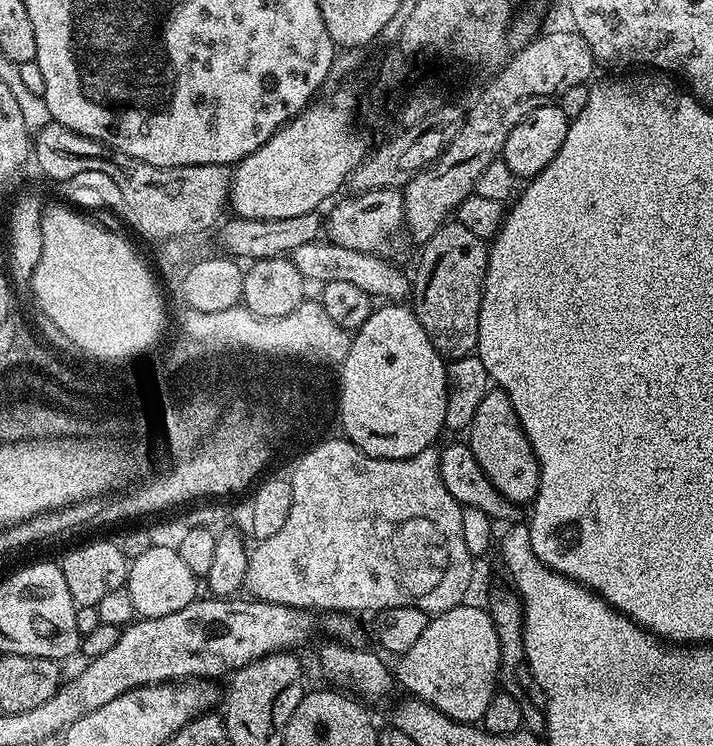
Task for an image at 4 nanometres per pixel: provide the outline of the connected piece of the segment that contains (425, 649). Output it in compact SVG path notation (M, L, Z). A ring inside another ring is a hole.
M471 602L433 615L426 630L394 664L394 676L409 697L426 702L463 724L483 721L490 698L498 691L500 651L491 616Z

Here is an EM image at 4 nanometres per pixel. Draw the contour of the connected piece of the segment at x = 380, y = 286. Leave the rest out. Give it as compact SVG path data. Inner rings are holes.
M318 238L314 242L306 242L306 246L298 246L298 250L290 253L294 266L298 266L298 274L302 274L305 281L317 280L317 285L323 286L326 282L351 282L366 290L366 294L379 298L384 302L404 302L410 296L410 276L398 265L392 264L391 259L375 256L362 250L346 250L346 246L332 244L326 238Z

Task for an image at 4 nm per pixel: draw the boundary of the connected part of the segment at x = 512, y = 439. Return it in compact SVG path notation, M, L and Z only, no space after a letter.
M489 390L486 398L482 398L478 411L474 413L474 418L466 429L466 443L478 466L482 466L486 478L490 478L494 490L498 490L498 494L502 494L517 506L531 505L536 499L540 485L538 458L518 422L518 414L514 414L514 406L506 393Z

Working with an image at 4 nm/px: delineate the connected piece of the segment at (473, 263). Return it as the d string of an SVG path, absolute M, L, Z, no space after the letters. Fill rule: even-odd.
M455 220L447 221L421 247L416 276L414 272L412 278L412 309L426 330L430 342L434 343L434 348L446 360L457 360L459 357L471 355L476 349L489 251L484 240L475 237L466 226Z

